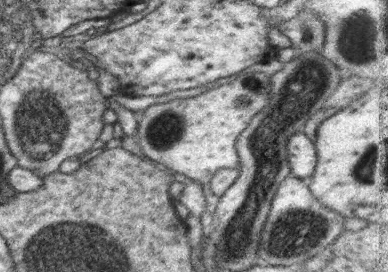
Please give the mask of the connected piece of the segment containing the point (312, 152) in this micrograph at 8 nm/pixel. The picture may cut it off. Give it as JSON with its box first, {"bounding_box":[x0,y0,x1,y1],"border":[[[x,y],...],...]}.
{"bounding_box":[287,132,316,178],"border":[[[302,132],[287,140],[287,157],[291,168],[290,176],[309,178],[316,168],[316,147]]]}

